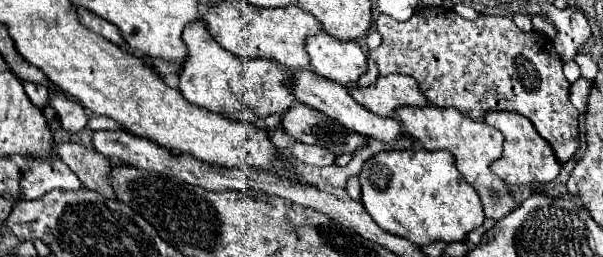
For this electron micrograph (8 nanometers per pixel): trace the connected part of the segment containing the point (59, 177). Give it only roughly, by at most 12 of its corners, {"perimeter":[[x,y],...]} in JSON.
{"perimeter":[[31,160],[21,172],[21,198],[81,190],[81,180],[59,160]]}

